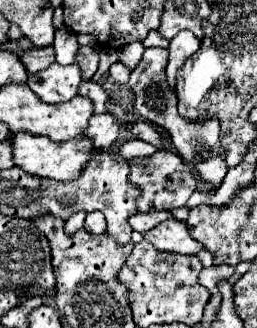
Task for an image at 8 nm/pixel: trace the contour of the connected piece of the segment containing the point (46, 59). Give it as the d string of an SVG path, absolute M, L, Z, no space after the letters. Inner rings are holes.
M43 47L43 49L23 51L21 61L25 63L29 75L39 73L39 71L47 69L51 63L55 63L55 49L53 49L53 47Z

